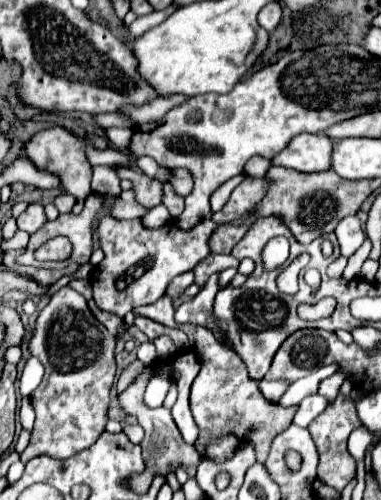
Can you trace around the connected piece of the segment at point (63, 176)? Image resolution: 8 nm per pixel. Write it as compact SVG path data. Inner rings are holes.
M53 126L53 128L37 132L27 142L25 150L27 150L29 160L37 166L37 170L45 170L49 174L55 174L61 180L63 190L73 194L77 200L85 200L91 194L91 164L87 160L87 152L85 152L87 144L93 144L97 150L107 148L107 142L101 136L95 136L95 134L77 136L63 126Z

